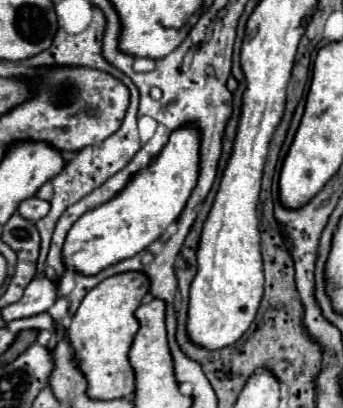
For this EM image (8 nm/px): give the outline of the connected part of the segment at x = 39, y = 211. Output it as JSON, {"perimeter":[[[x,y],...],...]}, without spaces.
{"perimeter":[[[36,196],[20,202],[20,206],[18,206],[18,214],[32,220],[32,222],[38,222],[40,218],[44,218],[48,214],[48,210],[50,210],[50,202],[40,200]]]}

